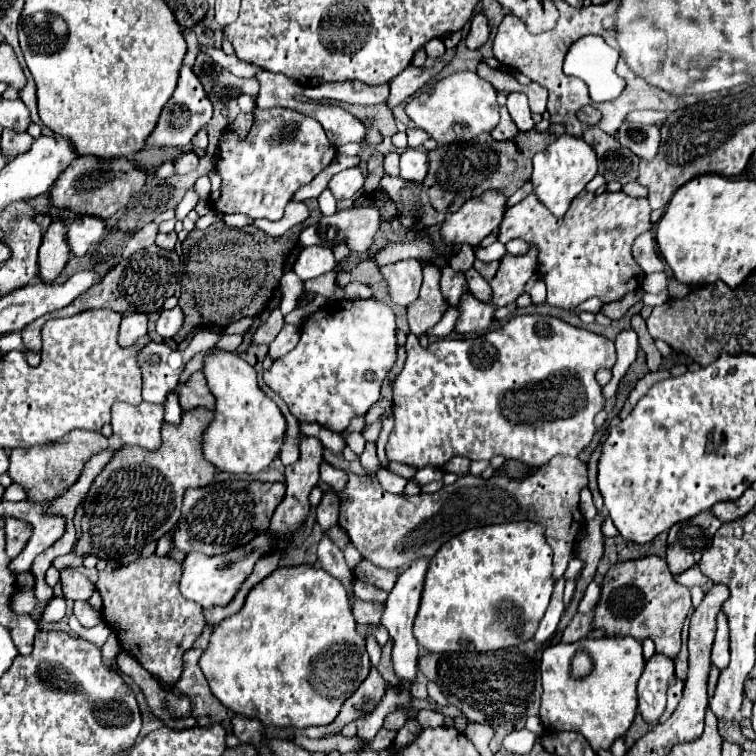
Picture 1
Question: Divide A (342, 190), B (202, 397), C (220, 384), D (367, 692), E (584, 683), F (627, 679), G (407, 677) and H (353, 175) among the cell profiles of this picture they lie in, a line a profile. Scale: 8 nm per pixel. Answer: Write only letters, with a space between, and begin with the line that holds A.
A H
B
C
D
E F
G

